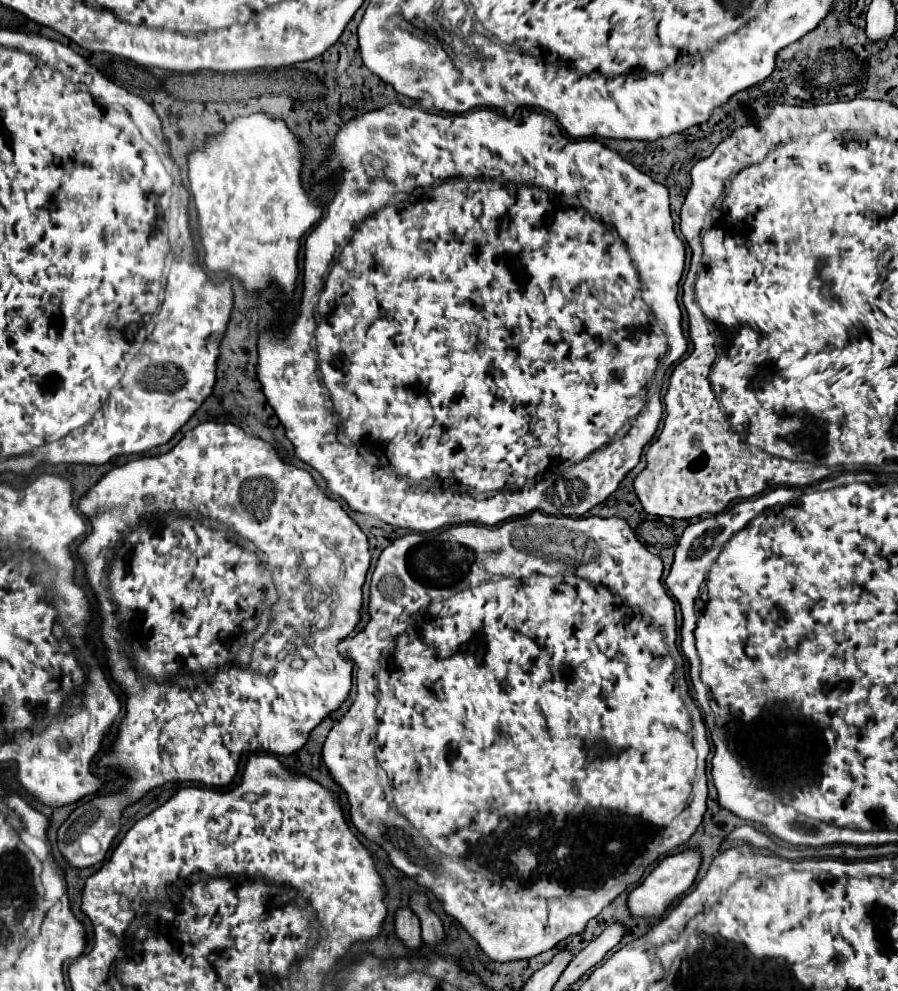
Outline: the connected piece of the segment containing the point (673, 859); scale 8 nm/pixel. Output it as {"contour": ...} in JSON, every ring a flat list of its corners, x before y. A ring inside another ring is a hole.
{"contour":[[684,851,684,853,676,853,676,855,664,857,654,867,654,871,636,889,630,891,628,903,626,903,630,917,634,917,634,919,650,919,650,921,660,919,664,915,664,911,680,895,684,895,690,889,690,885,694,883,698,867,700,867,700,851]]}

